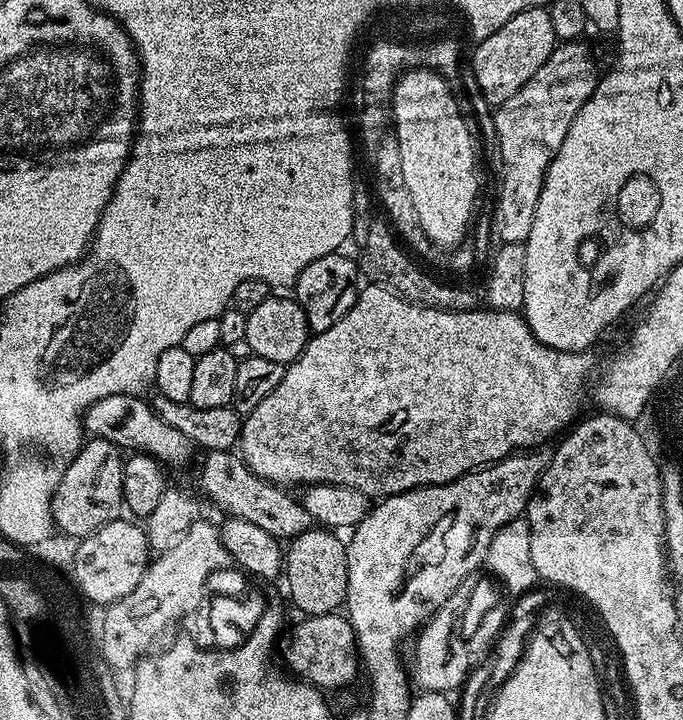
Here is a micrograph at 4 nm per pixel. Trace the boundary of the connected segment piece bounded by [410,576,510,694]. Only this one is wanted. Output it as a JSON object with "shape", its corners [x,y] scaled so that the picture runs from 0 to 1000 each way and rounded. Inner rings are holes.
{"shape":[[[693,801],[676,803],[676,808],[653,831],[646,842],[618,871],[606,885],[609,896],[603,900],[603,922],[600,917],[600,944],[615,961],[647,961],[662,964],[662,960],[684,942],[688,928],[694,922],[695,908],[710,911],[719,904],[720,896],[739,871],[745,857],[745,846],[739,835],[729,835],[717,844],[698,874],[694,883],[685,890],[675,892],[665,876],[678,874],[678,853],[688,831]]]}

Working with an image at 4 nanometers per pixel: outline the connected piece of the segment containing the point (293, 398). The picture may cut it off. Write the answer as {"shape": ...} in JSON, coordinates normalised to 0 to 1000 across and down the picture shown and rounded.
{"shape":[[[540,393],[533,399],[526,401],[518,425],[507,431],[507,436],[501,436],[501,442],[495,442],[483,458],[461,463],[439,496],[417,510],[413,531],[407,531],[401,543],[389,547],[389,553],[384,553],[384,558],[378,558],[378,564],[372,564],[372,569],[356,579],[348,628],[357,646],[385,667],[411,675],[505,672],[518,675],[518,681],[530,681],[542,692],[581,689],[590,683],[605,683],[609,678],[628,678],[631,672],[652,672],[684,656],[728,644],[763,625],[796,619],[807,606],[818,607],[845,582],[842,578],[848,575],[849,560],[855,556],[855,538],[867,522],[867,500],[861,489],[824,489],[788,475],[760,432],[656,433],[652,428],[603,422],[583,407],[558,400],[555,394]]]}

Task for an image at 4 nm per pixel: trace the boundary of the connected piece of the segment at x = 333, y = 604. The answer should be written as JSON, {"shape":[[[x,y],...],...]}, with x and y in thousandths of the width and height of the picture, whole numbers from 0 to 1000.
{"shape":[[[458,731],[429,744],[419,761],[414,804],[422,804],[422,828],[445,856],[493,849],[510,831],[510,764],[490,738]]]}

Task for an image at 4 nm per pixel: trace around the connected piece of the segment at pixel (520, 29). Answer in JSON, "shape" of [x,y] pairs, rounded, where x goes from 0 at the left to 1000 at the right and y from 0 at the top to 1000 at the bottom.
{"shape":[[[796,8],[753,19],[753,25],[729,36],[729,42],[717,47],[717,53],[701,57],[695,63],[697,74],[691,78],[691,106],[697,110],[710,142],[729,147],[741,142],[741,136],[758,131],[758,125],[764,125],[764,119],[770,119],[770,114],[782,108],[788,92],[794,92],[794,86],[805,81],[816,60],[811,31],[805,25],[802,11]]]}

